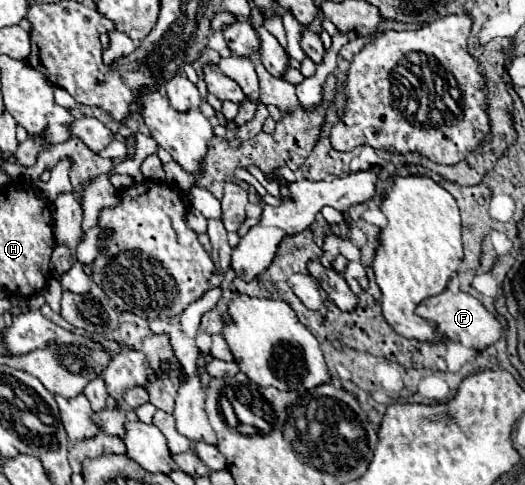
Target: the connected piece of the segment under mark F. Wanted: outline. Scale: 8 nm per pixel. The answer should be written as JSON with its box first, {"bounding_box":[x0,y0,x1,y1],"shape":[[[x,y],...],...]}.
{"bounding_box":[418,289,502,351],"shape":[[[446,289],[440,295],[428,297],[420,307],[418,307],[418,315],[424,317],[426,321],[432,321],[438,325],[440,333],[444,333],[450,341],[462,343],[466,347],[474,347],[478,351],[490,347],[492,343],[496,343],[502,337],[502,323],[498,321],[496,313],[488,311],[476,297],[460,291],[460,293],[452,293],[450,289]]]}

